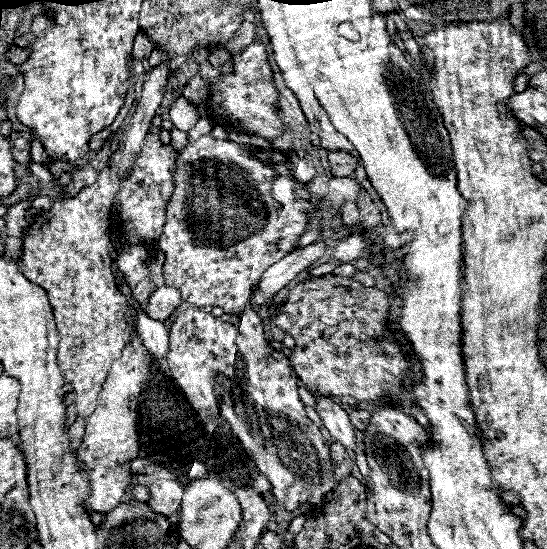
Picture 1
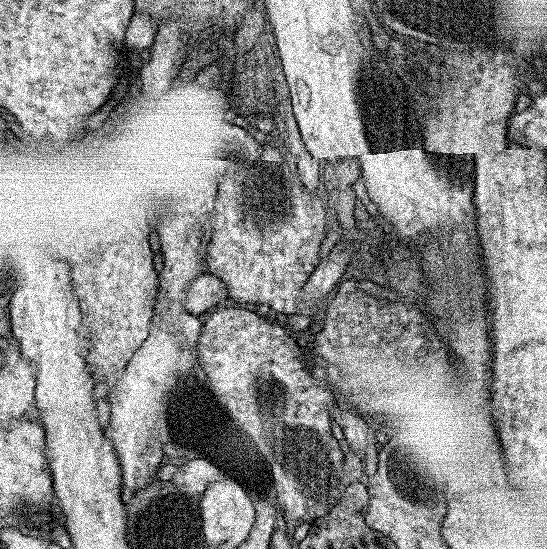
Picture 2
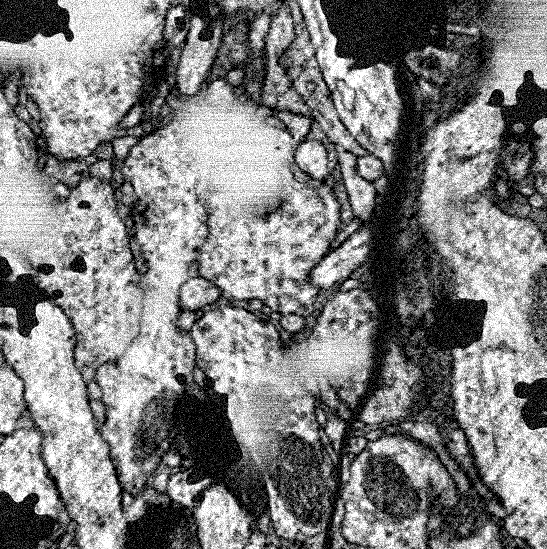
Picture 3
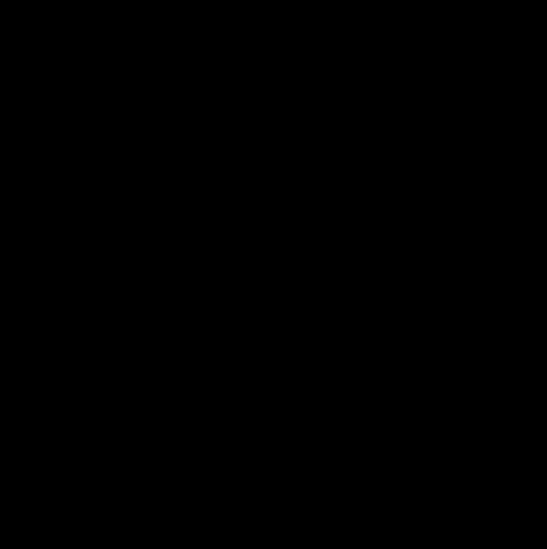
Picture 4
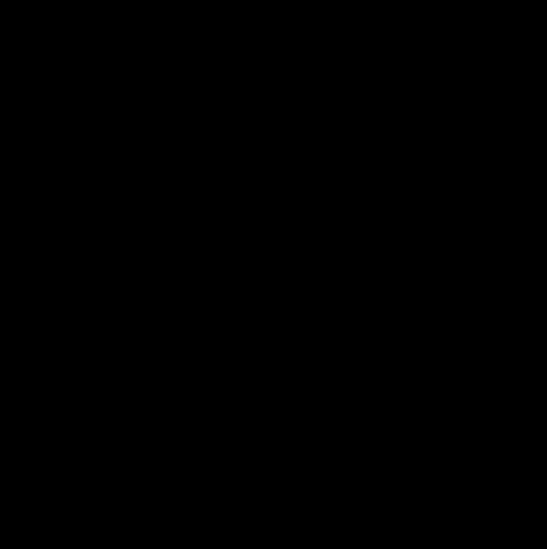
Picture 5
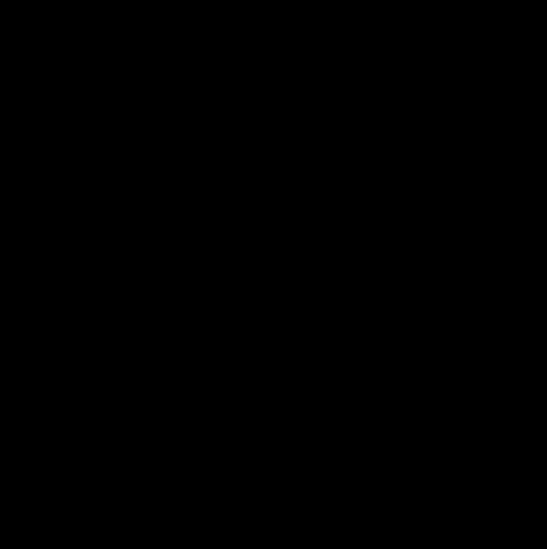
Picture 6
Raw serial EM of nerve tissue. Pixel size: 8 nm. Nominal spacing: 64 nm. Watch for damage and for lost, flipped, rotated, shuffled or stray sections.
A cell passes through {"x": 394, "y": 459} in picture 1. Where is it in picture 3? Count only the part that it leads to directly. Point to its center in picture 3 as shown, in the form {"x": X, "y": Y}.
{"x": 389, "y": 502}

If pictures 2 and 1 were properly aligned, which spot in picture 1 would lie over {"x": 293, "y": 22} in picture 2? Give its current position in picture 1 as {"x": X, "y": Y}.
{"x": 294, "y": 37}

